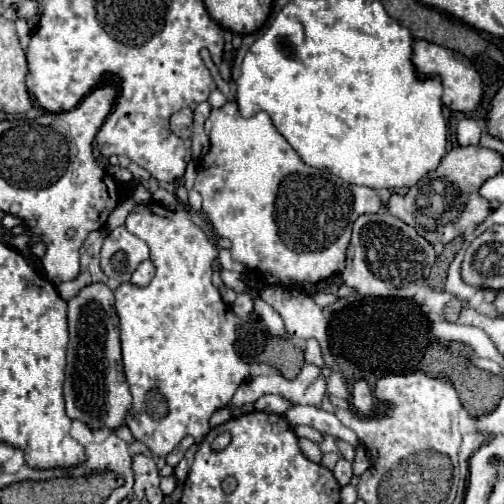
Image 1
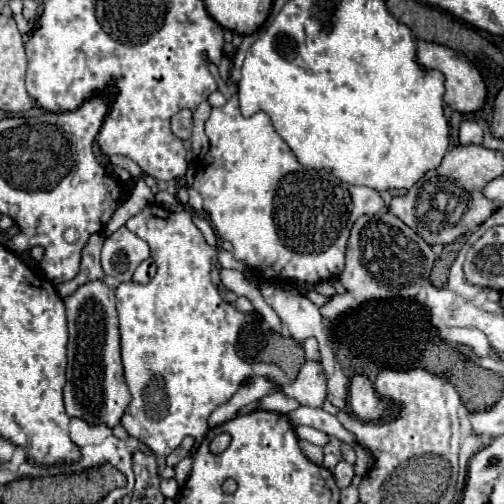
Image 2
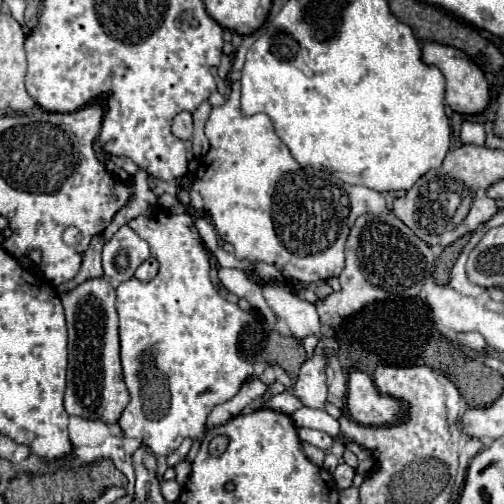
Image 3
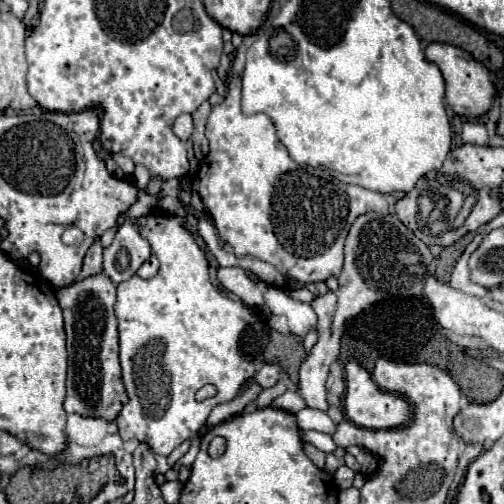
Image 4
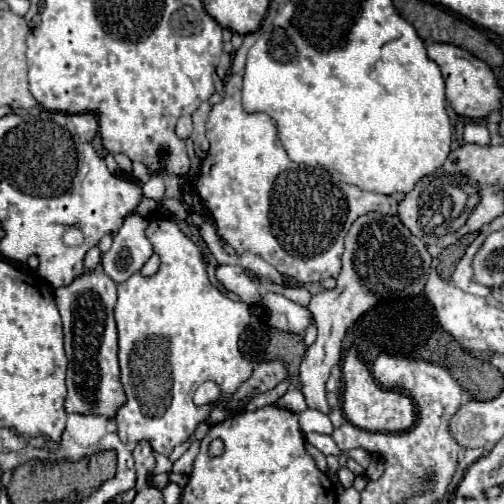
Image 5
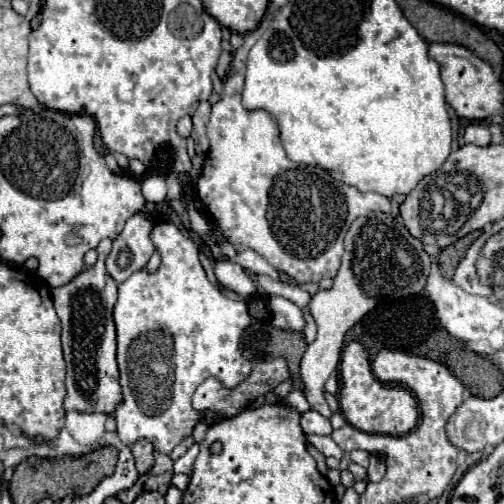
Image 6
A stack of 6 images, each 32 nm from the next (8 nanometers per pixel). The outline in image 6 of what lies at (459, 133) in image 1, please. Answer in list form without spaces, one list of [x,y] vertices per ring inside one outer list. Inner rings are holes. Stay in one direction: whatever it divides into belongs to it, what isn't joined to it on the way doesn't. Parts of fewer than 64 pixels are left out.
[[[468,124],[464,132],[464,142],[476,144],[476,146],[488,146],[490,144],[490,130],[484,124]]]

